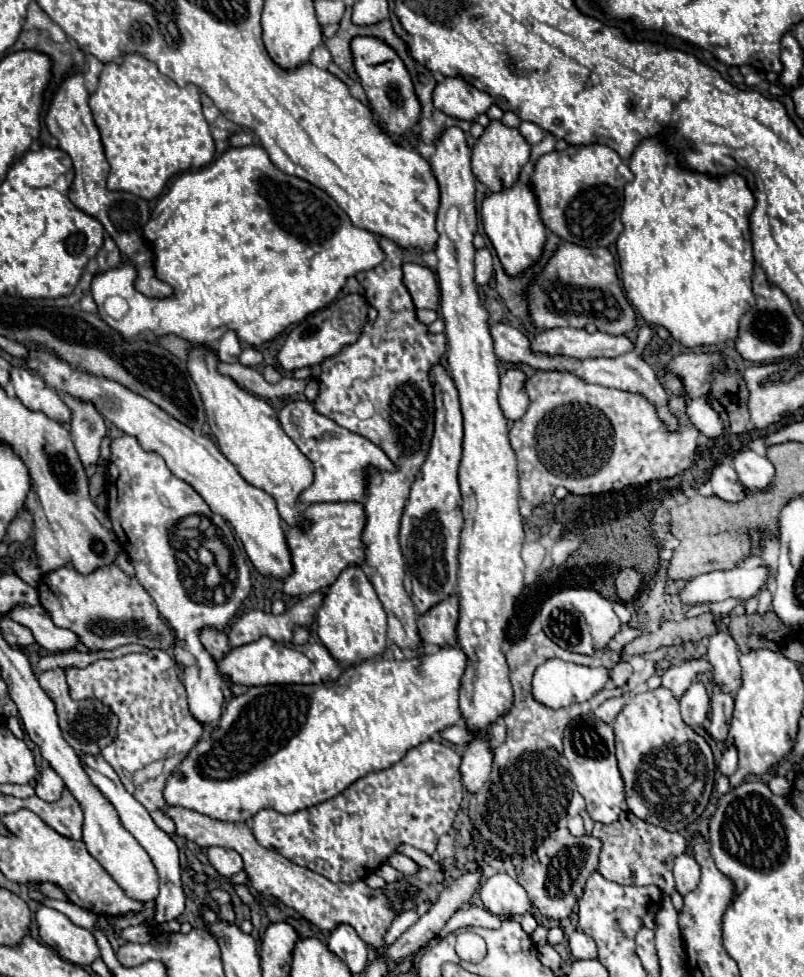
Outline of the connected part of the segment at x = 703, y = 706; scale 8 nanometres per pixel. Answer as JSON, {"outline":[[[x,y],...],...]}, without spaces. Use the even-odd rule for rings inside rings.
{"outline":[[[696,680],[690,684],[690,688],[680,698],[680,708],[682,708],[682,718],[688,726],[704,724],[710,708],[710,698],[702,682]]]}

